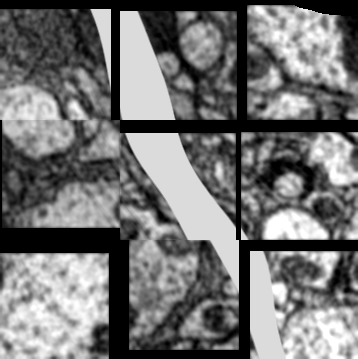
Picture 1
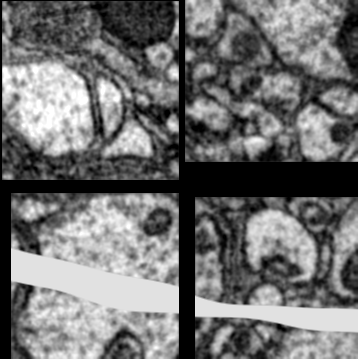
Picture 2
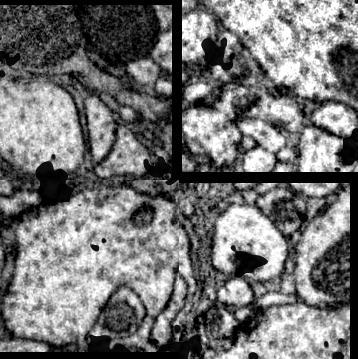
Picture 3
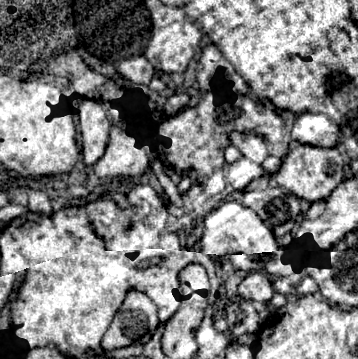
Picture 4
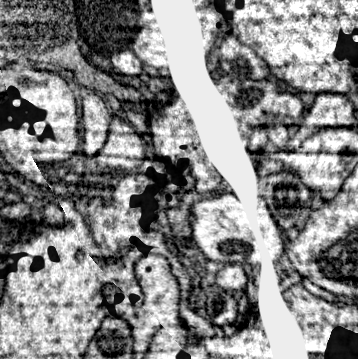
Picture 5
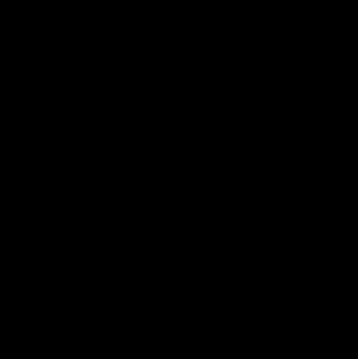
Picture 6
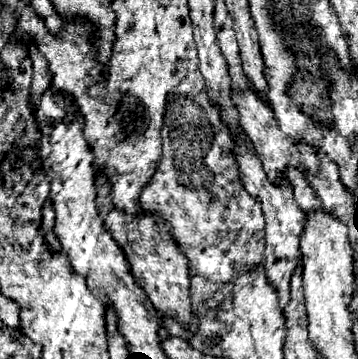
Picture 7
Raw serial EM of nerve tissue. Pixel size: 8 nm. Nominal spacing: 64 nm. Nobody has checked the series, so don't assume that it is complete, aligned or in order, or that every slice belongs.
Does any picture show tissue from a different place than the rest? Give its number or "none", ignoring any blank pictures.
7

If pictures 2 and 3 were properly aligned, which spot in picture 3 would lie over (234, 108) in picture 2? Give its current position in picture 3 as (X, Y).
(232, 120)

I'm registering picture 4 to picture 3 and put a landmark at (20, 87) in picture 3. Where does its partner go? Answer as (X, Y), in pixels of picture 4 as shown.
(14, 84)

